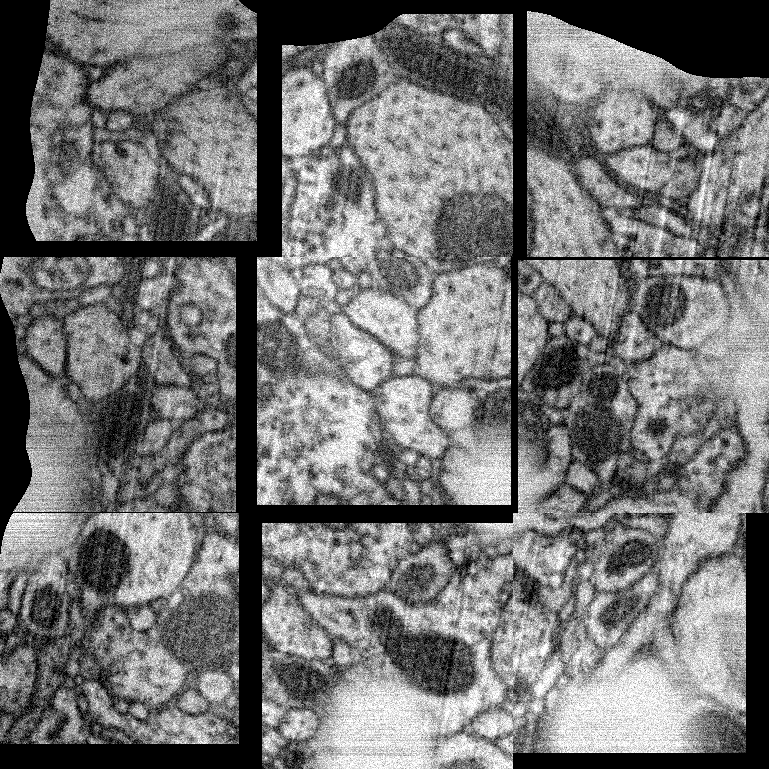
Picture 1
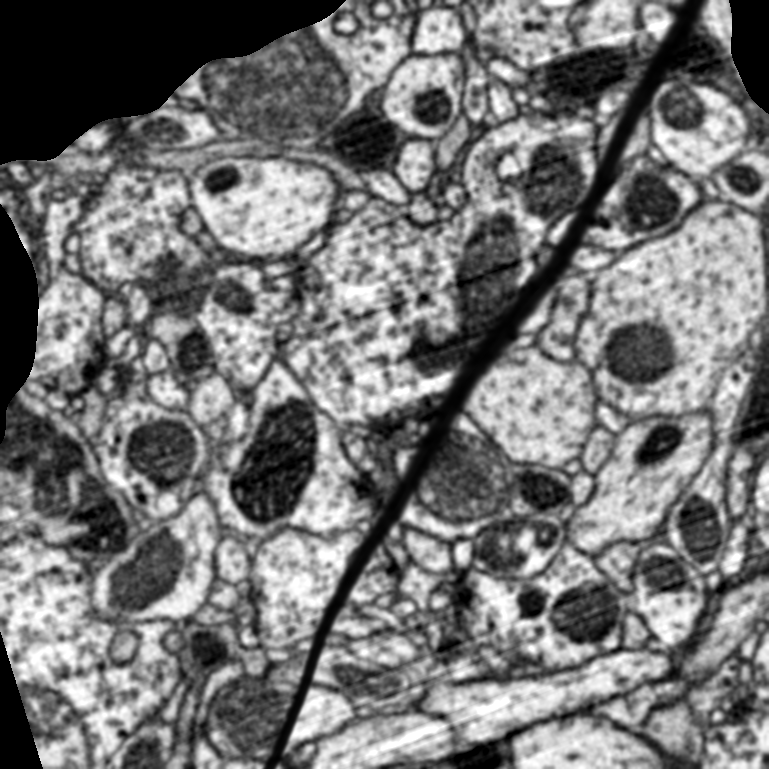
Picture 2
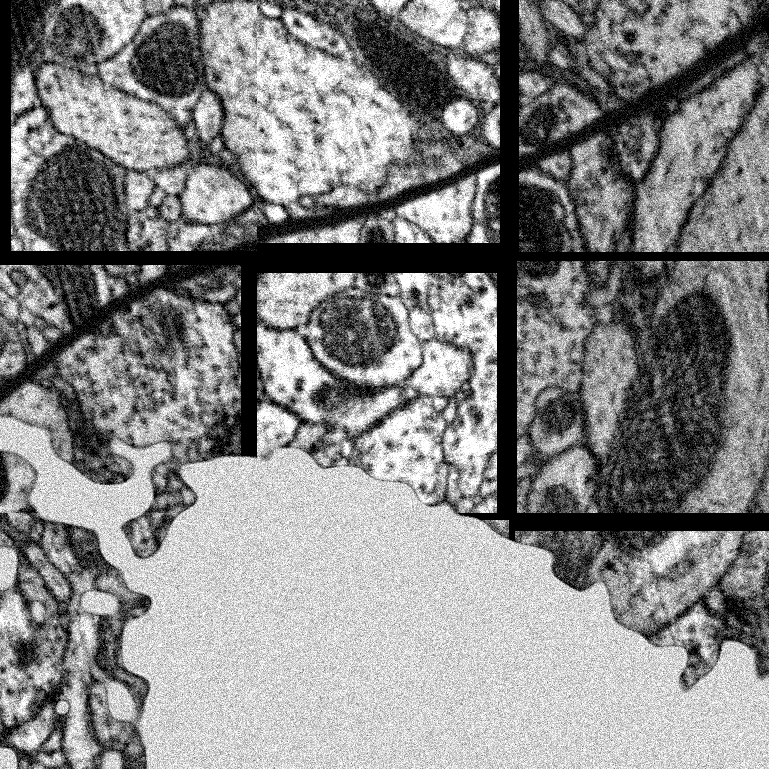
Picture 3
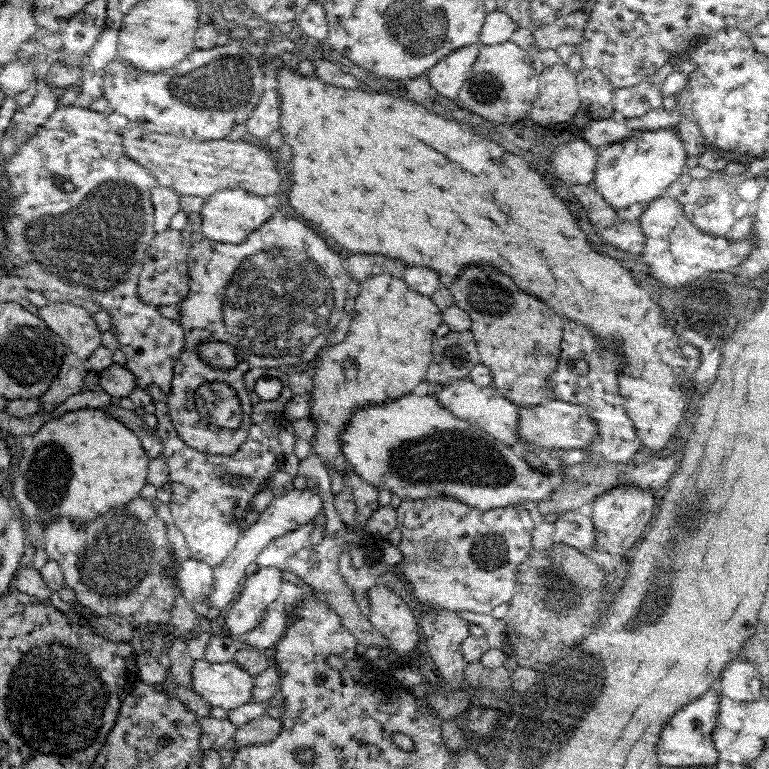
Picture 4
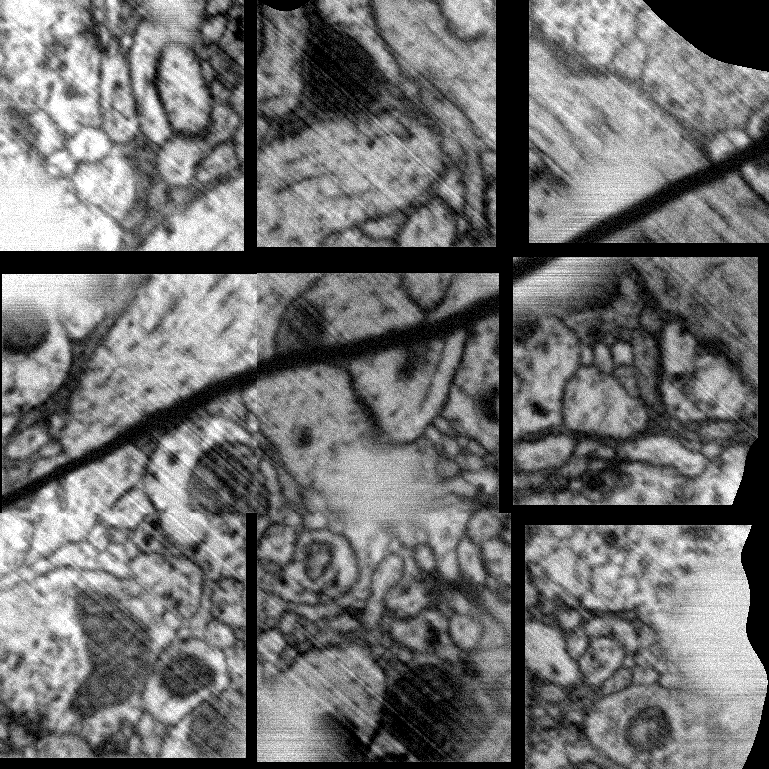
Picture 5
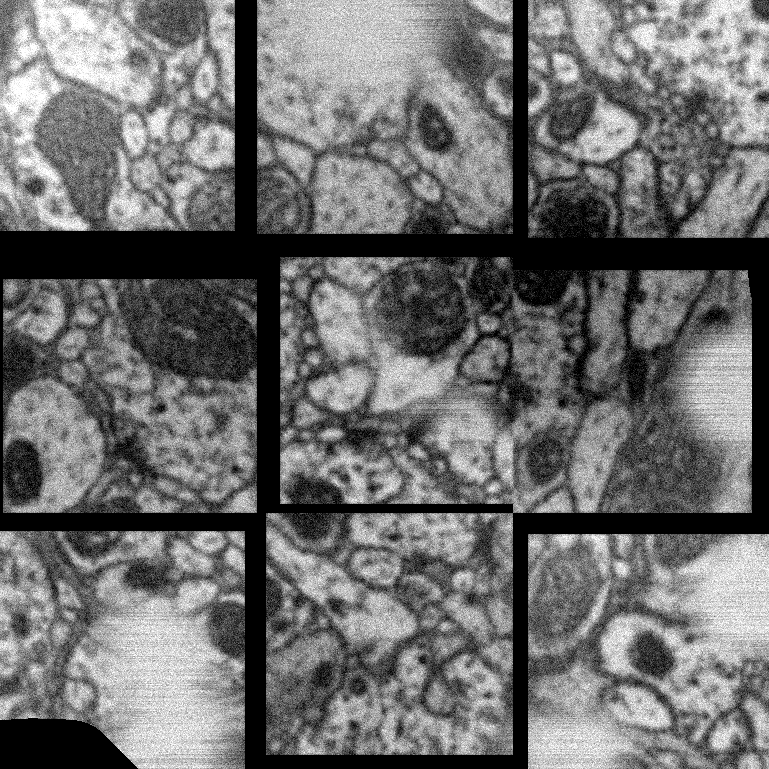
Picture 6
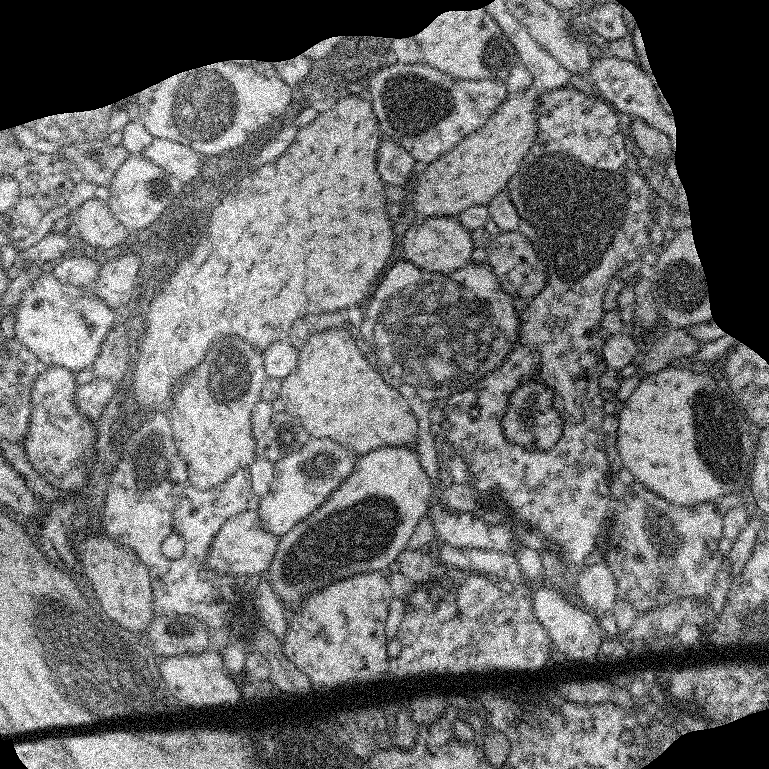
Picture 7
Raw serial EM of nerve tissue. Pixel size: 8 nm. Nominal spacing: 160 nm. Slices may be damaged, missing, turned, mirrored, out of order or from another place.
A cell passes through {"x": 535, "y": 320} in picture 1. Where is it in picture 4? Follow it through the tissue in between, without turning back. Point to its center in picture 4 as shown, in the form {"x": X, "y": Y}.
{"x": 390, "y": 344}

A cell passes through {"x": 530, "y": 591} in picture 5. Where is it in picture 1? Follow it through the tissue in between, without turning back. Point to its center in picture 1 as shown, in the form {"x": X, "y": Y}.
{"x": 299, "y": 724}

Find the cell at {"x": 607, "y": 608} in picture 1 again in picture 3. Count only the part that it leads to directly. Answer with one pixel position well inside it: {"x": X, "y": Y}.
{"x": 559, "y": 422}

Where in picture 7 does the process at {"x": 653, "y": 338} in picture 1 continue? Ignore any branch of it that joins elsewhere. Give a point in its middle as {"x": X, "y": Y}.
{"x": 112, "y": 360}

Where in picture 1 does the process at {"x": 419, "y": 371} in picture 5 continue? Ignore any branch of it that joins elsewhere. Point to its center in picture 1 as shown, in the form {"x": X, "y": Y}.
{"x": 403, "y": 404}

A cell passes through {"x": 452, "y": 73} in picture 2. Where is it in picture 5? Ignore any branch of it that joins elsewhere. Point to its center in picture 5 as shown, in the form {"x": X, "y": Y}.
{"x": 217, "y": 752}

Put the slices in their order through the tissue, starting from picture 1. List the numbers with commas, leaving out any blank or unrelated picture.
1, 2, 6, 3, 7, 4, 5

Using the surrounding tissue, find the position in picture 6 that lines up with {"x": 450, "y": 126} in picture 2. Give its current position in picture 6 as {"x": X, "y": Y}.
{"x": 9, "y": 217}

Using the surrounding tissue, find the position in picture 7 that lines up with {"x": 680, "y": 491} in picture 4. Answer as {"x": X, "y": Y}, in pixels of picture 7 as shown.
{"x": 122, "y": 656}

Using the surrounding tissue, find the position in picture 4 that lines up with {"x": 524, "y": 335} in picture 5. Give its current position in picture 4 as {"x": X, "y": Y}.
{"x": 480, "y": 562}

